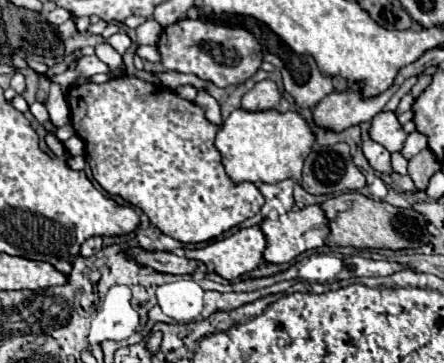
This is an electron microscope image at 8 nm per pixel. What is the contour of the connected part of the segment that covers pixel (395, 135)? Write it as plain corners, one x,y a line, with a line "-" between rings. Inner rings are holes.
377,113
373,119
371,119
371,131
369,131
371,139
381,143
387,151
395,153
395,151
401,151
403,145
405,145
405,139
407,139
407,133
403,131
401,123
397,121
395,113

